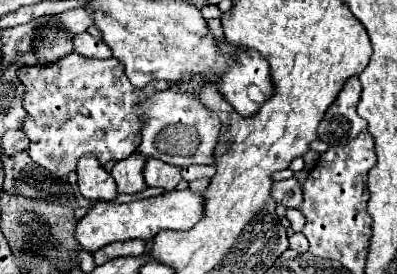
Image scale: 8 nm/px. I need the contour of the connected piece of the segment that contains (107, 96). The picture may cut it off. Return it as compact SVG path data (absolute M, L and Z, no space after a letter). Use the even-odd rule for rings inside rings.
M71 52L53 64L23 66L19 68L19 80L23 80L27 88L27 120L23 122L23 130L31 140L29 156L59 178L75 170L77 160L85 154L95 154L99 164L105 166L111 160L117 162L123 156L129 156L129 152L135 152L141 144L143 128L137 106L171 86L167 80L153 80L145 88L135 88L127 80L119 60L93 60L77 52ZM81 106L87 108L87 116L79 112Z

